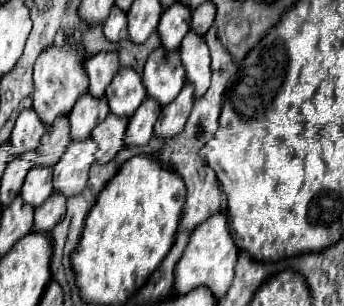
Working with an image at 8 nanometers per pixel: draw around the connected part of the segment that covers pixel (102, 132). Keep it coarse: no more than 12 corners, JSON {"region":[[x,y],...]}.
{"region":[[109,114],[95,130],[99,164],[125,146],[129,118]]}

